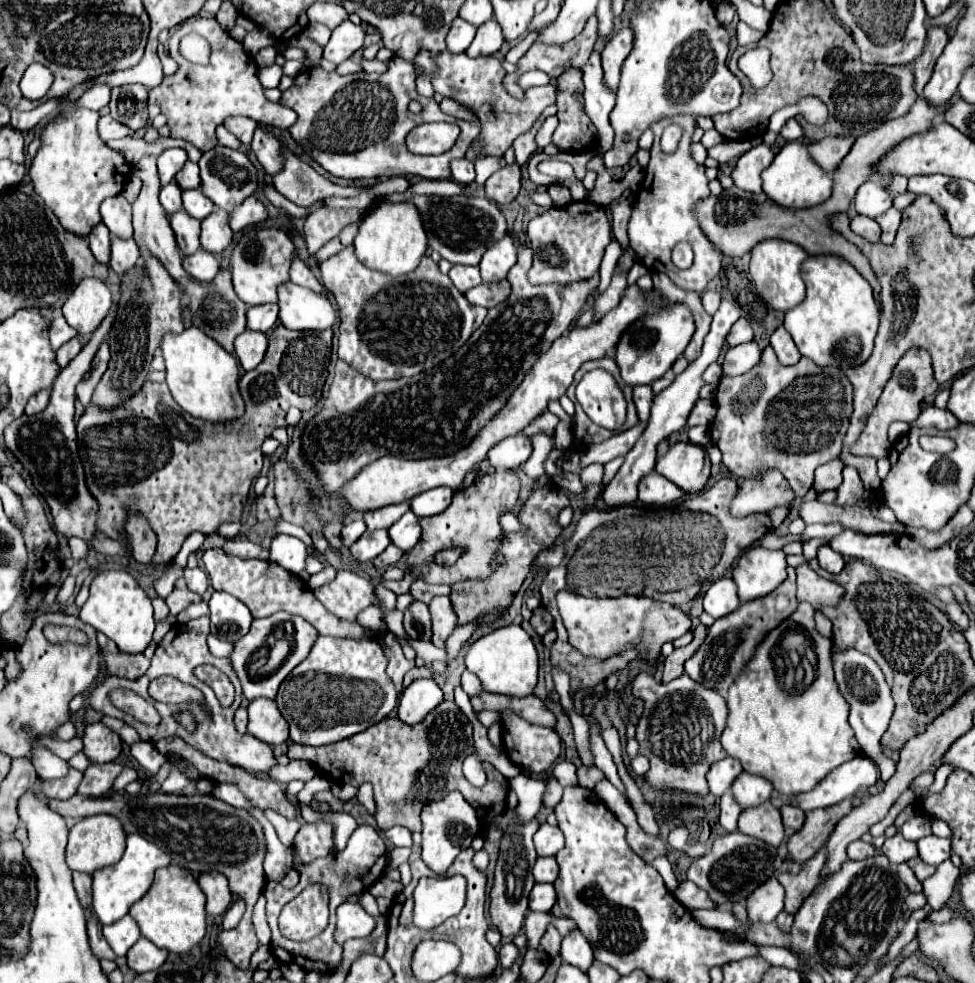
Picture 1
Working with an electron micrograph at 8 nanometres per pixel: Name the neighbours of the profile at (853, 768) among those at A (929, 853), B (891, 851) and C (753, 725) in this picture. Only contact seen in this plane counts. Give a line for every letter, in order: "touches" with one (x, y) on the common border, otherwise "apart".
A: apart
B: apart
C: touches (826, 776)

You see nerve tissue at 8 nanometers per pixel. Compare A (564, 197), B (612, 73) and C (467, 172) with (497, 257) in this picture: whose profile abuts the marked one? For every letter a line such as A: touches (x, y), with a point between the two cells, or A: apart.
A: apart
B: apart
C: apart

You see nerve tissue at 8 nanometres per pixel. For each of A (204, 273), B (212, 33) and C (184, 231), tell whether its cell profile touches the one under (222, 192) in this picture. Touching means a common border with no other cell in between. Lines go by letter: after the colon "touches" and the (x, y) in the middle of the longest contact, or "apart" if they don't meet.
A: apart
B: touches (210, 149)
C: apart

